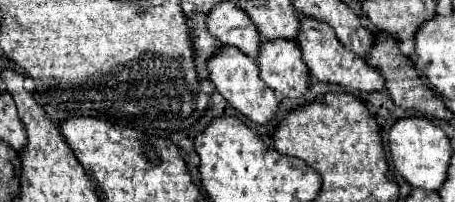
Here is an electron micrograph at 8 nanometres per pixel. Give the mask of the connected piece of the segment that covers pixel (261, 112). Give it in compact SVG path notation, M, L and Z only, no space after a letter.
M225 46L217 56L213 56L209 60L209 72L211 72L211 82L217 86L219 94L235 108L239 110L243 116L247 116L251 122L255 124L267 124L275 112L279 110L279 100L275 96L275 92L271 88L267 88L267 84L263 84L263 80L259 80L259 66L255 64L253 58L245 56L241 50Z

